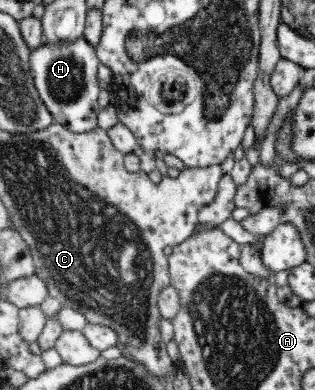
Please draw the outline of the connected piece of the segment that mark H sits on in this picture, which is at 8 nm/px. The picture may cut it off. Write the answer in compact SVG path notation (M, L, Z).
M83 37L75 44L44 44L30 54L30 74L47 111L53 116L54 123L61 124L70 132L90 132L98 128L98 115L102 110L97 99L100 92L98 66L100 61L96 49L92 48Z

